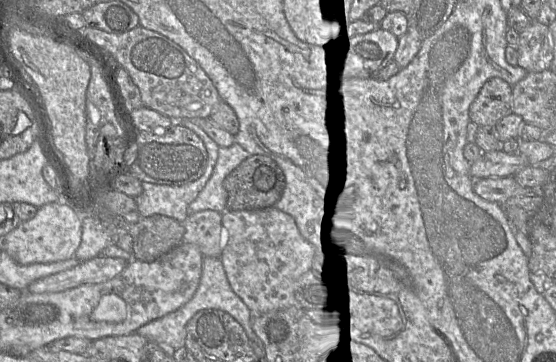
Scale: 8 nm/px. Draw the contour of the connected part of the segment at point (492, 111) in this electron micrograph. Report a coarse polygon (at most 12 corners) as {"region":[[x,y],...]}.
{"region":[[484,83],[469,108],[471,122],[495,126],[512,113],[512,86]]}

